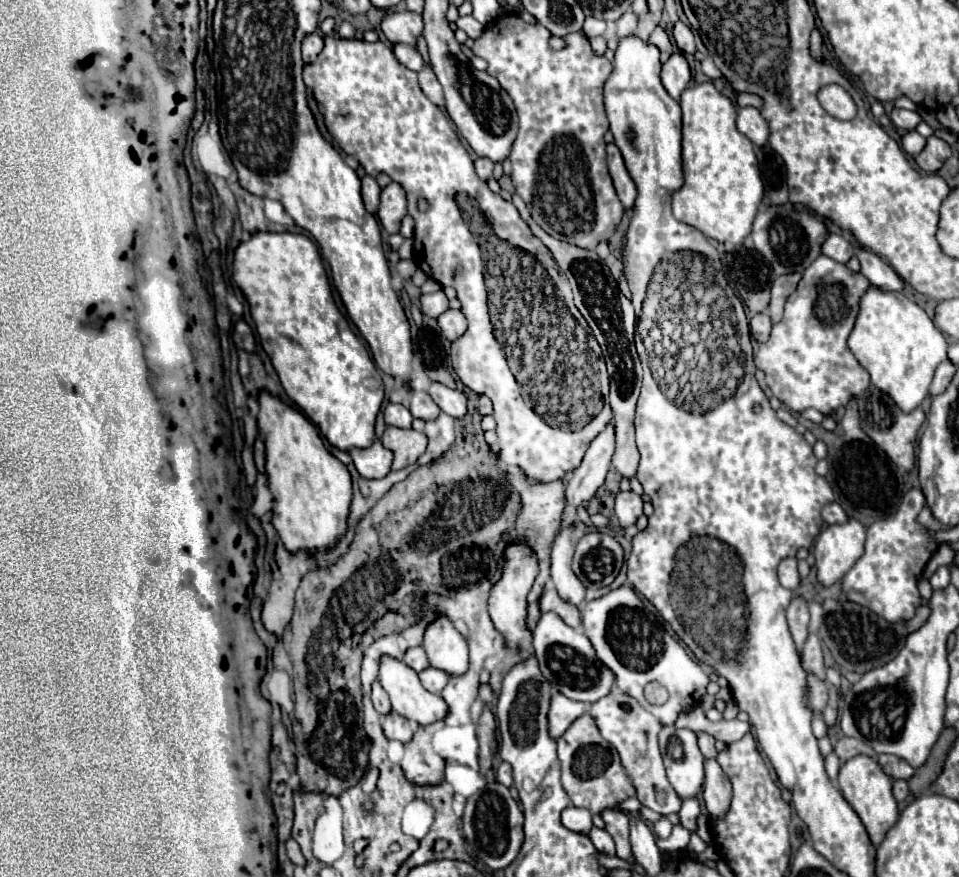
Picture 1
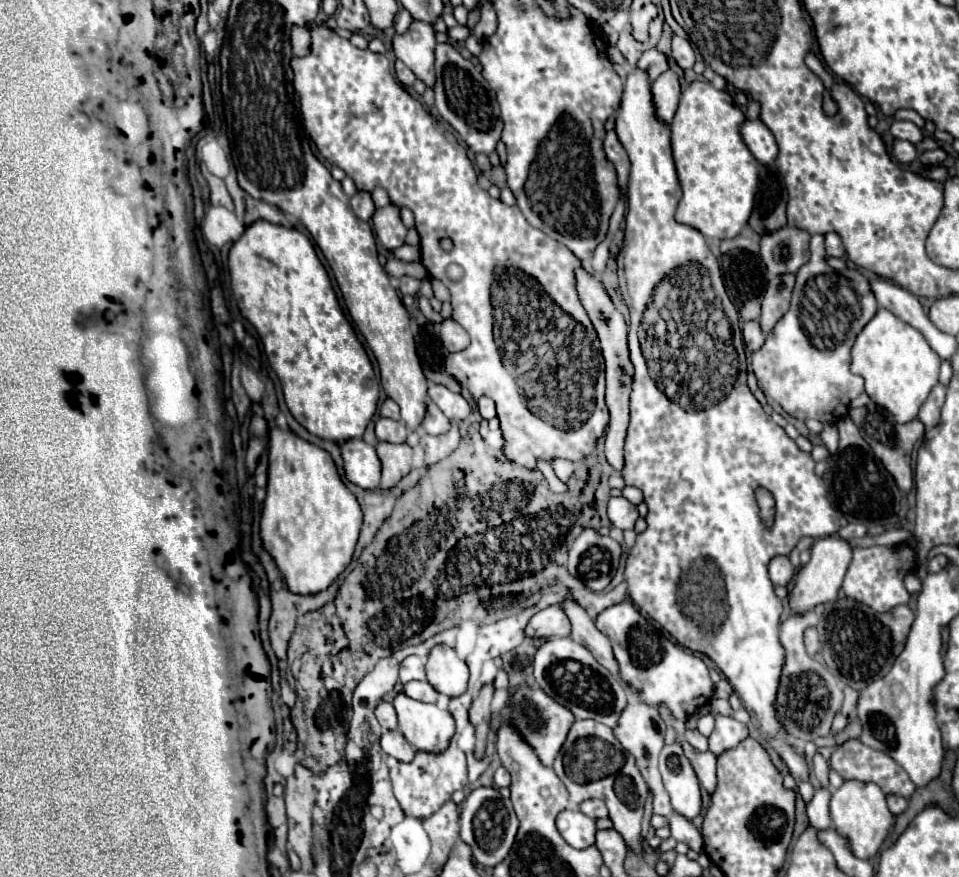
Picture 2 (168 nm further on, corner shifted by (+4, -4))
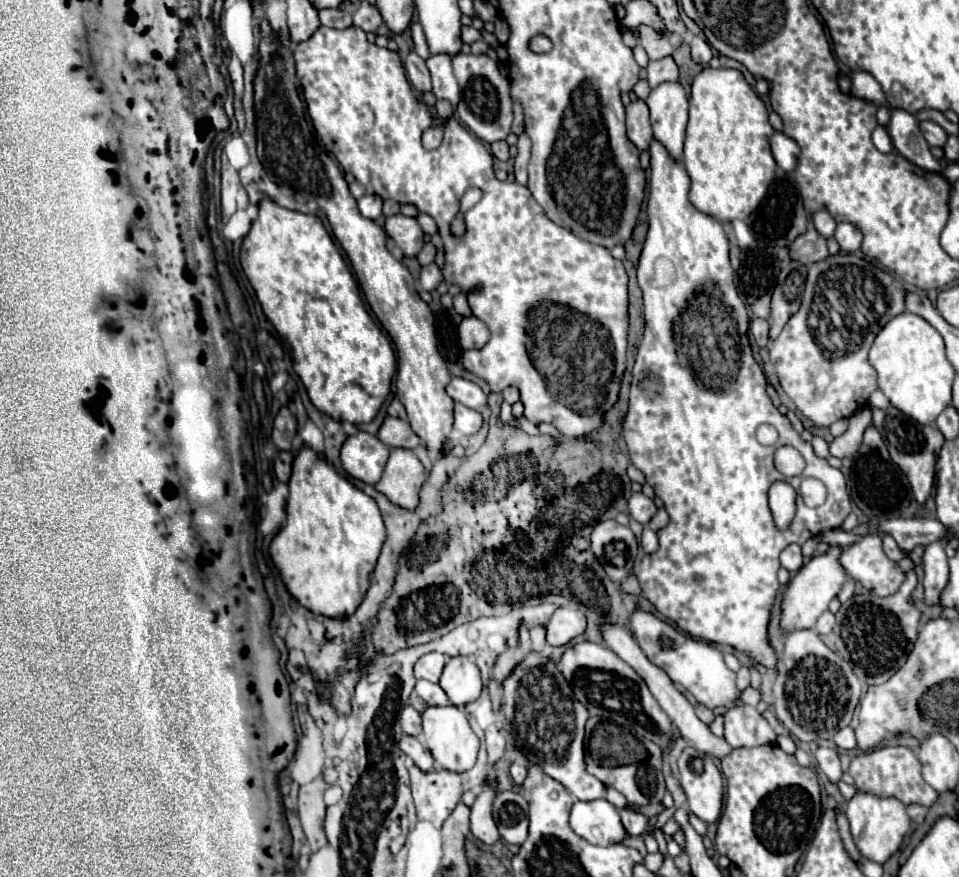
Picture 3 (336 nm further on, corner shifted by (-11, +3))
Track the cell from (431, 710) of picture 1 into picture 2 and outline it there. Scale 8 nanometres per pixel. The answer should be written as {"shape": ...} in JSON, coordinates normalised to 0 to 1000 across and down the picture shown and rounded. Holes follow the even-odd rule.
{"shape":[[[417,787],[409,798],[415,812],[415,830],[436,855],[461,857],[473,837],[473,819],[455,803],[434,800]]]}

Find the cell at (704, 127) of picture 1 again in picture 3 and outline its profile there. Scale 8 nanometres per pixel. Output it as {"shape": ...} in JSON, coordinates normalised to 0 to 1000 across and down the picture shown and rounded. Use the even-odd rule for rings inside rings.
{"shape":[[[735,76],[721,95],[712,174],[712,188],[721,202],[721,231],[754,254],[779,250],[794,231],[808,202],[810,186],[802,168],[806,152],[808,147],[802,143],[796,113],[777,92],[773,81]]]}

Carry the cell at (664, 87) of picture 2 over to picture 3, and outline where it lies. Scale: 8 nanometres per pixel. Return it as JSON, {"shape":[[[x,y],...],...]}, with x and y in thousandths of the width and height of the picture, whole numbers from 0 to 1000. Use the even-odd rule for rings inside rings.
{"shape":[[[689,95],[675,111],[679,127],[681,158],[685,158],[700,181],[710,184],[714,143],[716,143],[716,108],[708,95]]]}

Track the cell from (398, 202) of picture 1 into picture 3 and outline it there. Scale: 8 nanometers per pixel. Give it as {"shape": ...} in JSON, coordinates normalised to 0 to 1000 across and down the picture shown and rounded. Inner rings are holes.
{"shape":[[[410,245],[401,252],[404,268],[412,275],[412,279],[420,286],[422,293],[435,293],[441,282],[441,263],[431,247]]]}

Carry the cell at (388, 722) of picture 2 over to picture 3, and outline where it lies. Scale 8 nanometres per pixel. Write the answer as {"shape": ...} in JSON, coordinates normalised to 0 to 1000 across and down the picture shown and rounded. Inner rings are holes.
{"shape":[[[422,806],[420,811],[418,811],[418,818],[416,818],[416,822],[418,822],[418,829],[420,829],[420,834],[424,836],[424,838],[431,838],[431,840],[435,840],[437,836],[439,836],[439,813],[435,811],[435,808],[431,808],[431,806]]]}

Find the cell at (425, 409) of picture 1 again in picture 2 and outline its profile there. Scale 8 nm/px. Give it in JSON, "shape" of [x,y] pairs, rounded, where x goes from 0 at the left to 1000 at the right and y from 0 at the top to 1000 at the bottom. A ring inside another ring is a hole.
{"shape":[[[446,456],[444,458],[444,474],[442,474],[442,481],[438,483],[438,488],[444,495],[463,495],[469,488],[469,481],[461,472],[461,468],[450,456]]]}

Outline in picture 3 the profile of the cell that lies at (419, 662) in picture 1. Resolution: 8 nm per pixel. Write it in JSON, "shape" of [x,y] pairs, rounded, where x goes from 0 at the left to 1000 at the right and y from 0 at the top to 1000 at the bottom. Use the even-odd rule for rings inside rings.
{"shape":[[[445,745],[433,756],[433,772],[456,779],[464,756],[466,756],[466,747],[462,747],[462,745]]]}

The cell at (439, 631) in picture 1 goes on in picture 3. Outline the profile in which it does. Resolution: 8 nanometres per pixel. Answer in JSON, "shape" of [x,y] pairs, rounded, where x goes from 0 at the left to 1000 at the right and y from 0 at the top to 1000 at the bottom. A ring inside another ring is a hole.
{"shape":[[[487,749],[468,751],[468,756],[462,763],[458,781],[466,790],[468,799],[477,806],[495,799],[504,786],[499,763]]]}

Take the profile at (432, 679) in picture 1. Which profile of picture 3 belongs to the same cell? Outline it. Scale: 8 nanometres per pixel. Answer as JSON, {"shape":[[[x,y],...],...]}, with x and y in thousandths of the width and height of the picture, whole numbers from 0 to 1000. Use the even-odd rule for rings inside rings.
{"shape":[[[437,774],[435,781],[433,781],[433,788],[435,788],[435,792],[437,792],[445,804],[458,804],[458,806],[468,804],[468,797],[466,797],[464,788],[462,788],[456,779]]]}

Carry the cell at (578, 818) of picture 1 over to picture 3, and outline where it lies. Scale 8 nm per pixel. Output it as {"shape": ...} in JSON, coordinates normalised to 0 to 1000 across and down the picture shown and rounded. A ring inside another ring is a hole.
{"shape":[[[631,911],[600,913],[595,920],[595,945],[618,964],[639,964],[654,957],[645,925]]]}

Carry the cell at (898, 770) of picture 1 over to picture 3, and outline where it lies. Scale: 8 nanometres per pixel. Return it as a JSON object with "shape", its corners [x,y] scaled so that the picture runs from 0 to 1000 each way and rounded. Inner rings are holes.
{"shape":[[[919,852],[919,854],[910,854],[906,859],[896,859],[887,865],[885,884],[892,888],[894,902],[908,904],[914,909],[933,909],[942,918],[956,916],[962,920],[971,920],[979,909],[979,904],[962,891],[960,870],[958,870],[954,856],[950,856],[946,852]]]}

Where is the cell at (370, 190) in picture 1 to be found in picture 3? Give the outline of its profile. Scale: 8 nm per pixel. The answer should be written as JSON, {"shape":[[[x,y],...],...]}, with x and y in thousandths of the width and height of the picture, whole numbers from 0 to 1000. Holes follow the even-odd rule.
{"shape":[[[379,222],[372,231],[374,231],[374,241],[379,247],[383,247],[383,250],[395,250],[397,247],[397,234],[399,234],[397,225]]]}

